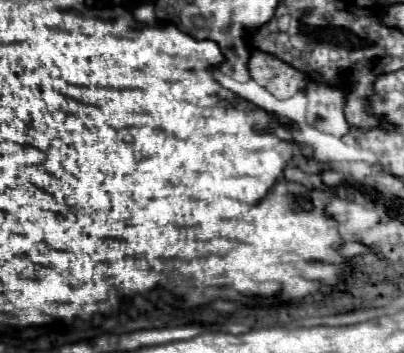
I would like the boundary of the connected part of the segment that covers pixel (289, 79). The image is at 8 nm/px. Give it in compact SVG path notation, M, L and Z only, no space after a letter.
M251 47L247 69L249 75L277 99L289 99L307 85L307 75L255 47Z

